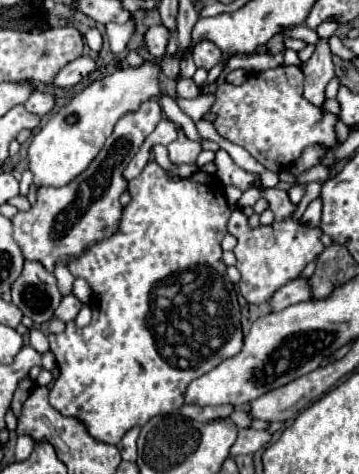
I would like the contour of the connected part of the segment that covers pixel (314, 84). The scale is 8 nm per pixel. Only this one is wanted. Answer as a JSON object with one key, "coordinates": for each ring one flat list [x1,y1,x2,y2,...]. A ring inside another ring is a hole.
{"coordinates":[[328,18,326,22,322,22,316,28,316,34,318,34,316,50,314,50,312,58,302,64,304,98,308,98,308,102,312,102,318,108,322,108,326,84,334,78,334,62,332,62,332,52,328,46,328,40,330,40,330,36,334,36,338,26,340,26,340,22,336,18]]}

